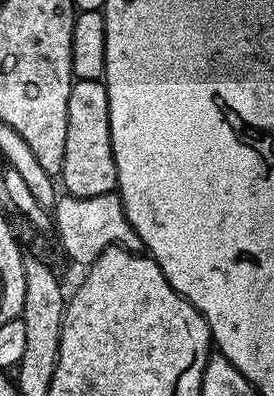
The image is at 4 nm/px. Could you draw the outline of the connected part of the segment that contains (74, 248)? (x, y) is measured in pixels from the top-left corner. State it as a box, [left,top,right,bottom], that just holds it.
[53,192,140,266]

